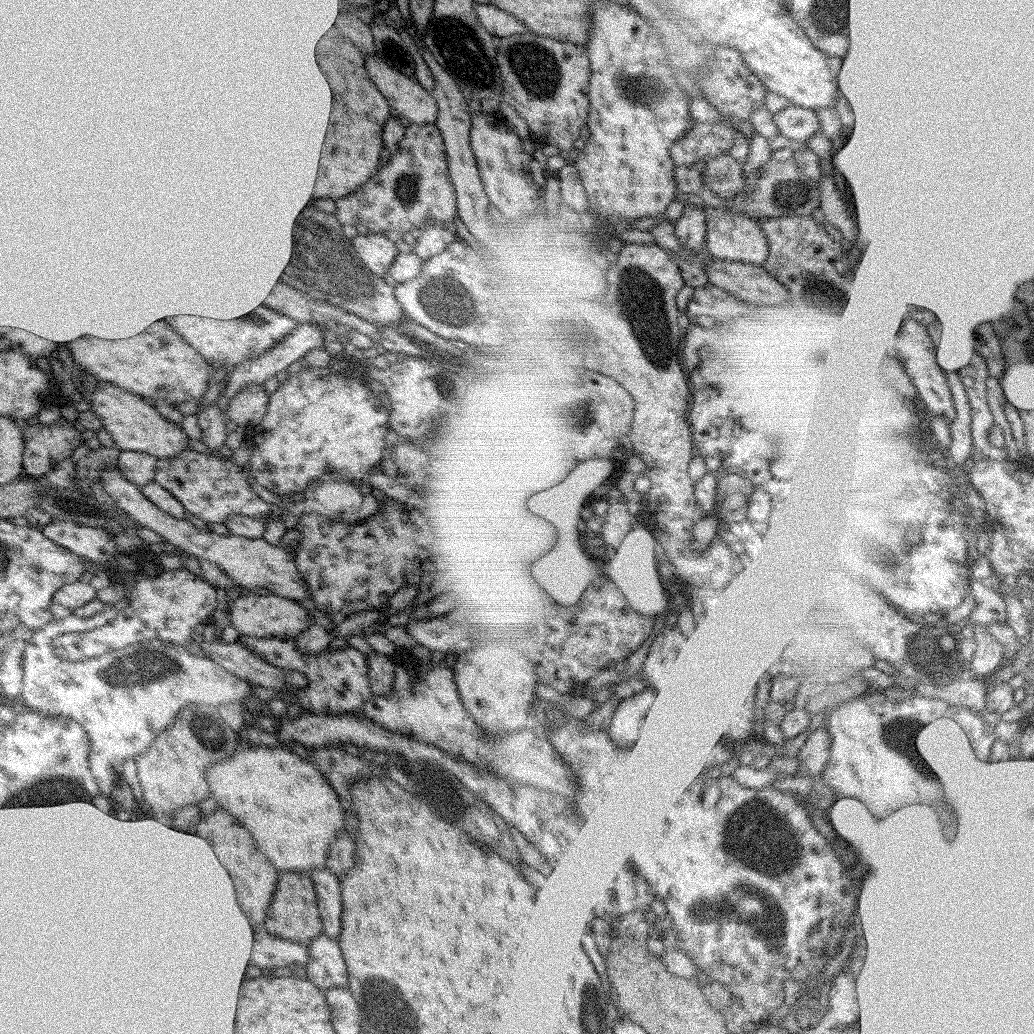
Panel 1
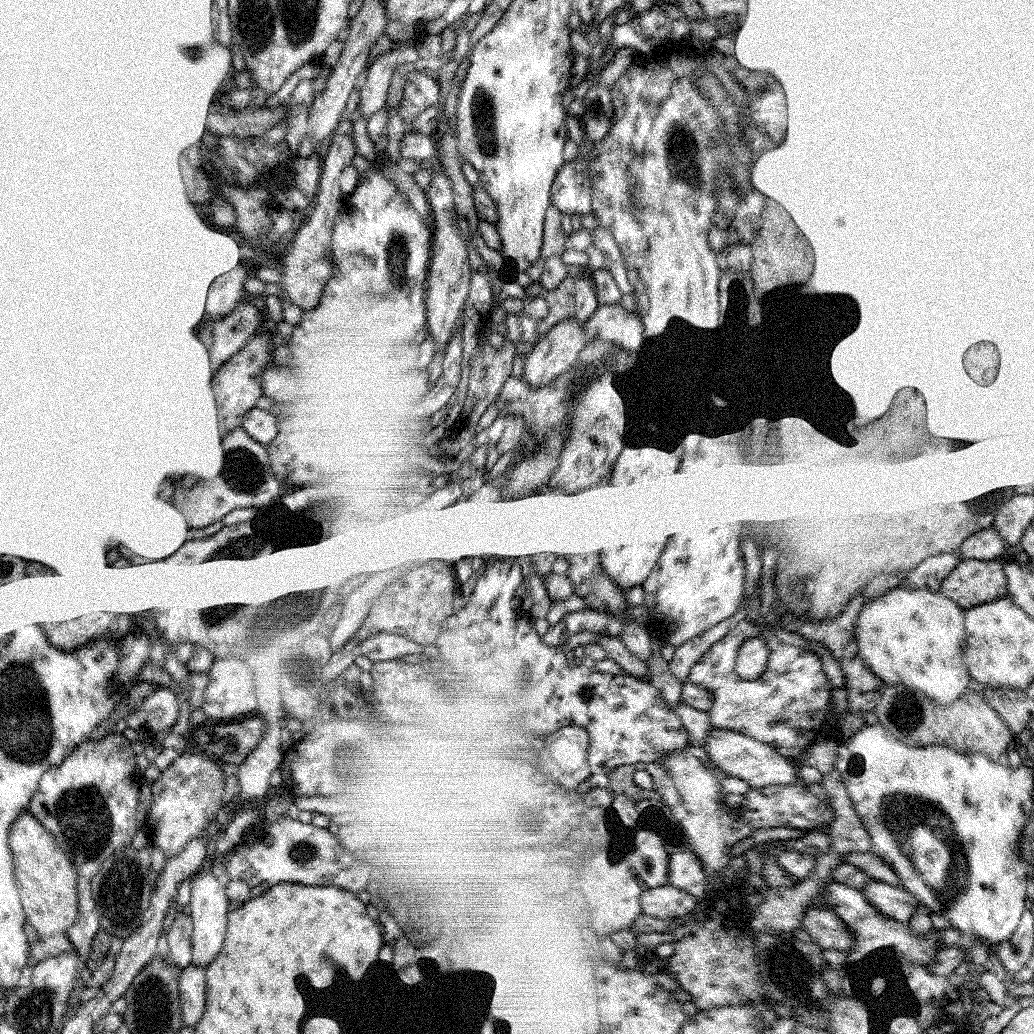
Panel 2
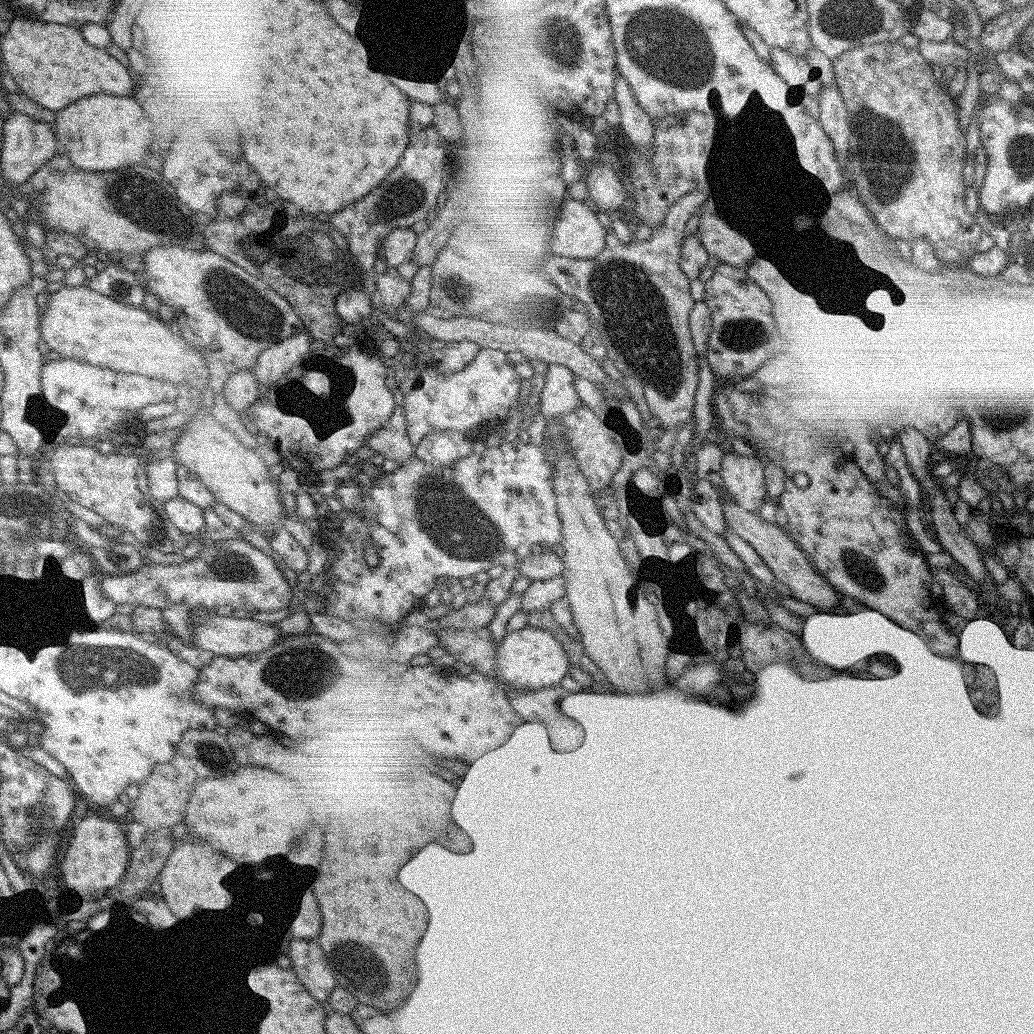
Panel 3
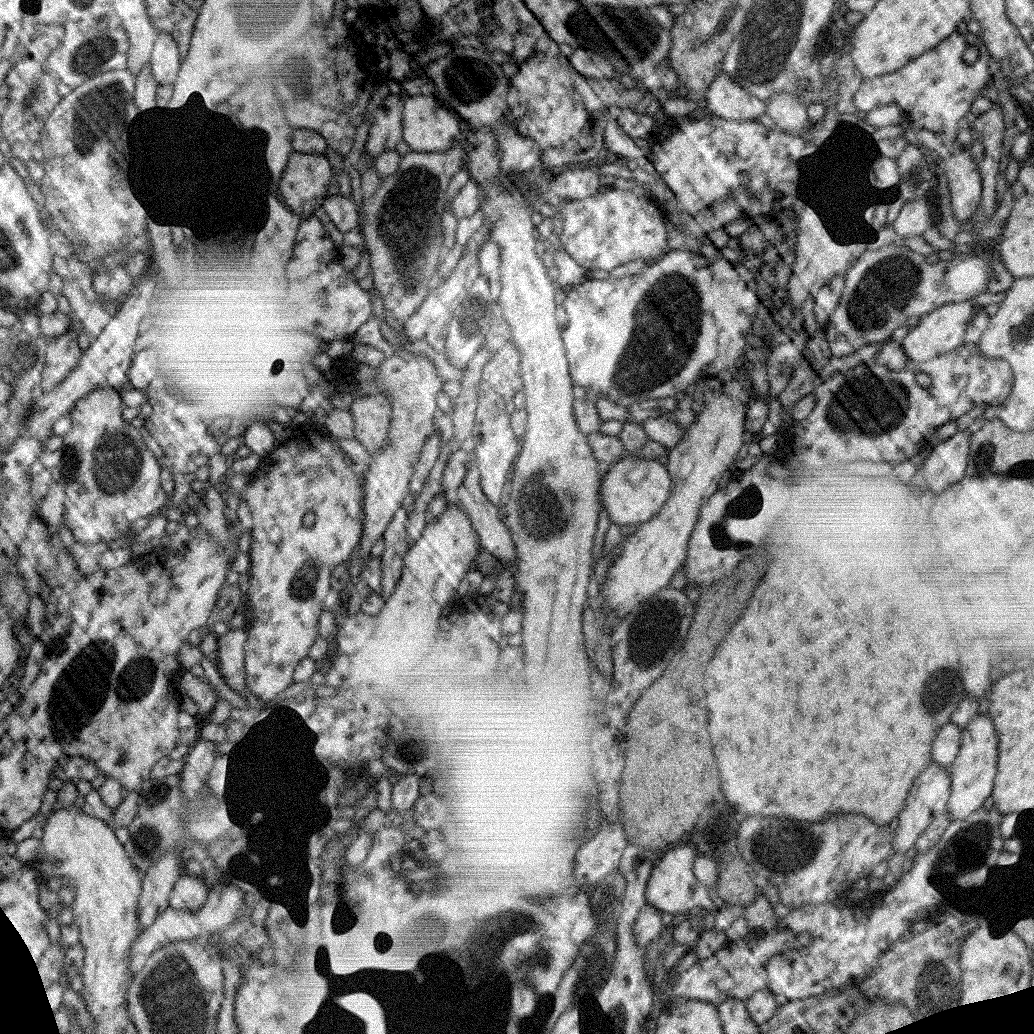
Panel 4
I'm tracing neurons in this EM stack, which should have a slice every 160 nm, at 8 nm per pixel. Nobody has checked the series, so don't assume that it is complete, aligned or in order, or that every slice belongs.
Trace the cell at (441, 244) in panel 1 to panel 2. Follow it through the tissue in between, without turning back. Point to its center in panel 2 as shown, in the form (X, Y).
(327, 806)

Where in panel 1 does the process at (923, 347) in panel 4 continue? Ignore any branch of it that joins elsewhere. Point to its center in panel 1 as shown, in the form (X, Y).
(255, 615)

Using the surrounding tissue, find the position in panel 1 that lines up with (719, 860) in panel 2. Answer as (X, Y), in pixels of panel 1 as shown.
(156, 527)

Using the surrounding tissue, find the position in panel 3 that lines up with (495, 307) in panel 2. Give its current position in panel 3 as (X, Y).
(749, 604)

